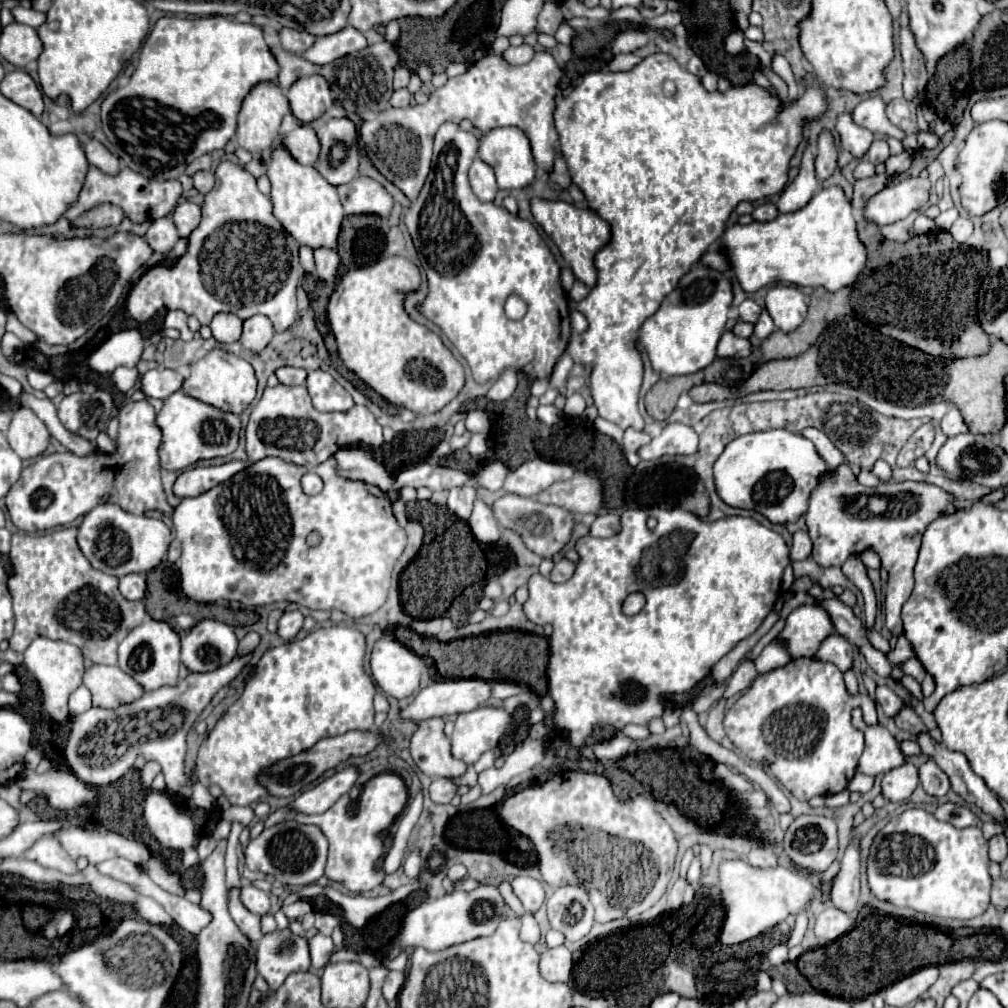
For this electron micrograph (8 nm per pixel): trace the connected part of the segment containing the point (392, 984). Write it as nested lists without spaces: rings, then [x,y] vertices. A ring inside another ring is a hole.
[[[391,970],[385,984],[383,984],[383,996],[389,1004],[397,1002],[397,996],[399,996],[399,990],[403,988],[403,984],[405,984],[405,972]]]

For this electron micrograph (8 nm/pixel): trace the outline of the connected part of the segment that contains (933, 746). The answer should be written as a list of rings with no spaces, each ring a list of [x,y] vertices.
[[[921,734],[917,738],[923,754],[927,754],[931,760],[939,764],[939,768],[949,776],[951,788],[963,796],[963,800],[979,806],[985,814],[989,814],[995,822],[1003,824],[1007,820],[997,796],[985,786],[985,782],[969,768],[969,762],[963,754],[951,752],[943,748],[939,742],[935,742],[929,734]]]

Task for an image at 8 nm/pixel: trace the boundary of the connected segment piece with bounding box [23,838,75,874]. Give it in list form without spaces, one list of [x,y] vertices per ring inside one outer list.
[[[41,838],[37,840],[29,850],[23,852],[23,858],[33,860],[41,864],[43,868],[53,868],[59,872],[73,874],[75,872],[75,860],[67,856],[67,852],[59,846],[55,838]]]

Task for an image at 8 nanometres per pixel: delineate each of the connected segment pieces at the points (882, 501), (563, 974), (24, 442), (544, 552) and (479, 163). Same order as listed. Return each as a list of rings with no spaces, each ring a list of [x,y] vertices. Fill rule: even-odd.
[[[849,464],[833,468],[833,474],[823,478],[819,486],[811,492],[809,498],[809,508],[805,512],[805,524],[813,542],[813,552],[811,556],[815,562],[823,568],[827,566],[843,566],[849,554],[861,554],[865,548],[873,548],[881,556],[881,566],[889,570],[889,582],[887,582],[887,592],[885,592],[885,616],[887,616],[887,628],[891,634],[901,634],[903,624],[901,624],[901,606],[907,602],[907,598],[913,592],[913,566],[917,562],[917,552],[921,544],[921,534],[925,528],[945,512],[947,504],[951,502],[951,496],[931,484],[925,482],[887,482],[877,488],[867,488],[861,486],[851,472]]]
[[[565,946],[551,948],[541,956],[541,974],[549,982],[569,982],[571,968],[571,952]]]
[[[21,406],[13,412],[13,420],[7,430],[7,440],[23,460],[35,458],[41,452],[45,452],[49,438],[51,434],[47,426],[43,424],[43,420],[37,418],[37,414],[31,408]]]
[[[505,494],[505,496],[497,498],[491,508],[493,508],[493,514],[495,514],[497,522],[503,528],[515,530],[523,538],[525,546],[529,550],[533,550],[535,554],[543,556],[543,558],[553,558],[567,544],[571,528],[573,528],[571,512],[567,512],[559,506],[541,504],[533,498],[523,498],[523,496],[517,496],[517,494]]]
[[[477,158],[469,168],[469,180],[471,180],[471,188],[475,196],[481,202],[493,202],[499,188],[497,188],[495,172],[491,170],[491,166],[487,166],[483,160]]]

